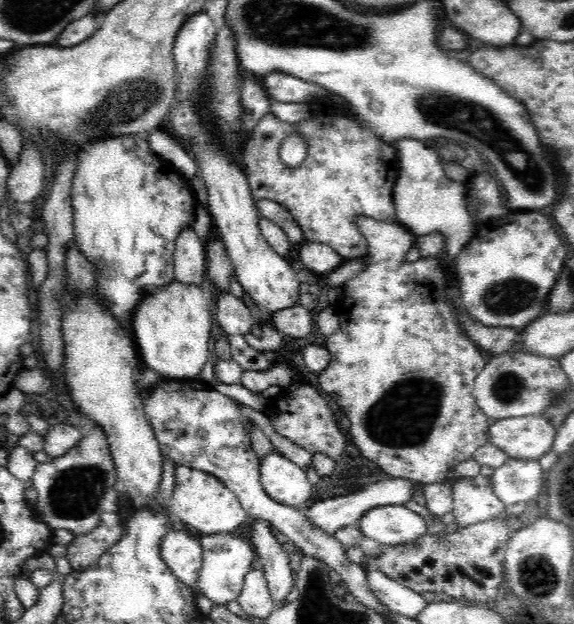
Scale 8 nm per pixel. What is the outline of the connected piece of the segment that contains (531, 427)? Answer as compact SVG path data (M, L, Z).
M539 415L504 418L495 421L488 430L488 442L507 453L511 459L533 460L549 452L554 443L558 427Z

